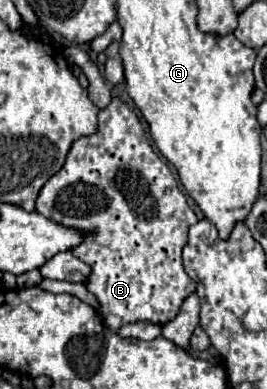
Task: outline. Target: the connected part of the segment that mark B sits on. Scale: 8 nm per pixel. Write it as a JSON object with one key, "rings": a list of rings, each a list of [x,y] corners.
{"rings":[[[113,97],[111,103],[99,111],[97,115],[97,131],[89,137],[79,137],[77,141],[73,141],[69,153],[67,153],[67,159],[63,163],[63,167],[43,185],[43,189],[39,191],[39,197],[37,197],[37,203],[35,203],[35,211],[45,215],[47,219],[63,225],[63,227],[71,227],[71,229],[77,229],[83,233],[83,241],[71,249],[71,253],[75,257],[79,257],[83,263],[87,263],[91,267],[91,275],[87,277],[85,281],[85,287],[89,293],[95,295],[95,299],[99,301],[101,305],[101,315],[103,315],[103,321],[105,321],[105,327],[113,333],[117,333],[119,327],[127,325],[127,323],[135,323],[135,321],[147,321],[147,323],[155,323],[155,325],[165,325],[167,321],[171,321],[177,313],[179,313],[179,307],[181,303],[185,301],[187,295],[191,295],[195,291],[195,281],[185,273],[183,269],[183,263],[181,263],[181,249],[183,245],[187,243],[187,229],[191,223],[197,223],[197,215],[195,211],[189,207],[185,195],[181,193],[179,185],[177,185],[177,179],[173,177],[167,161],[157,155],[137,119],[137,115],[129,109],[129,105],[125,101],[121,101],[119,97]]]}

